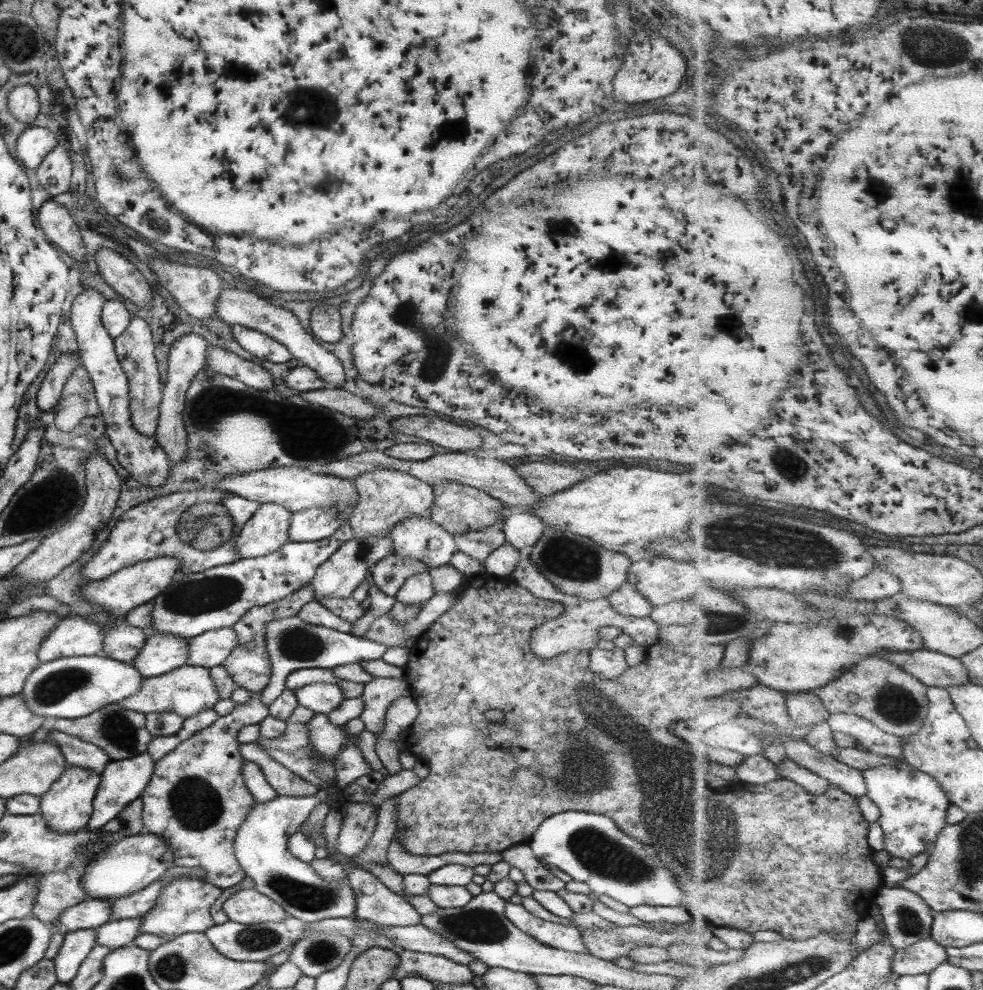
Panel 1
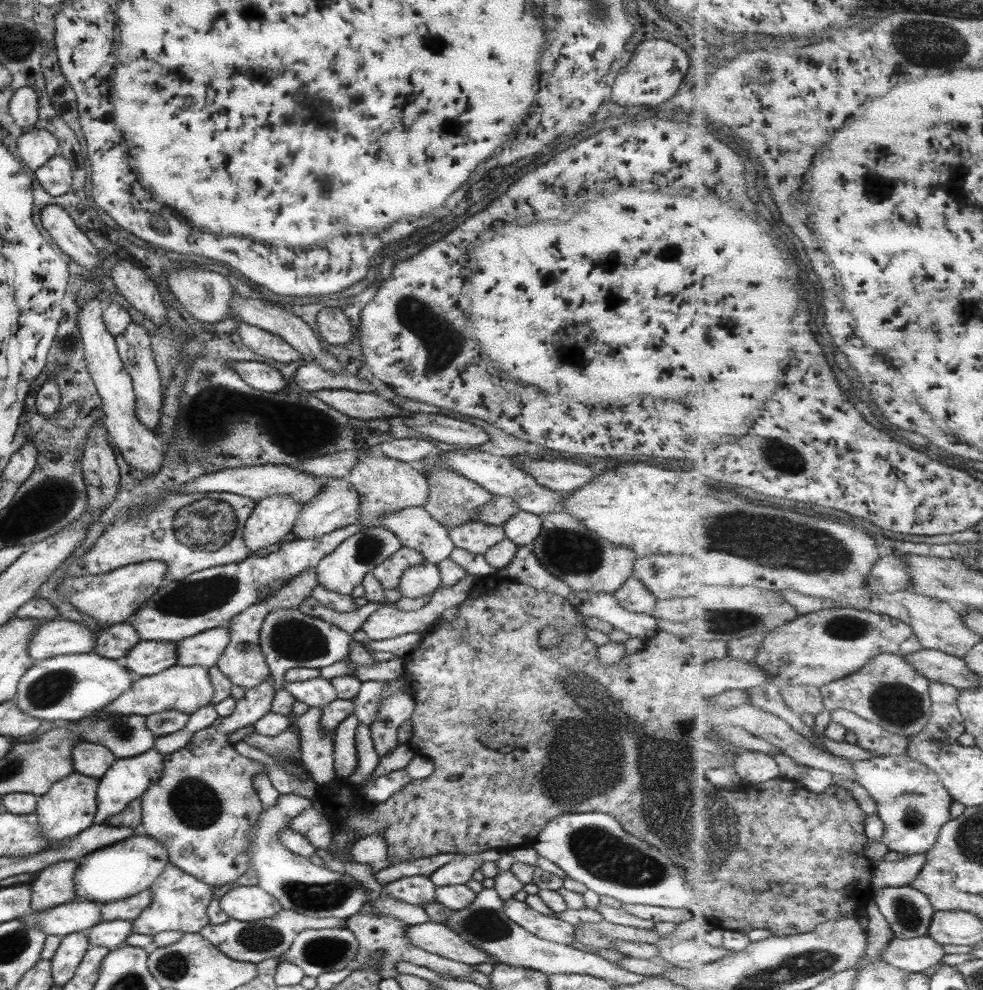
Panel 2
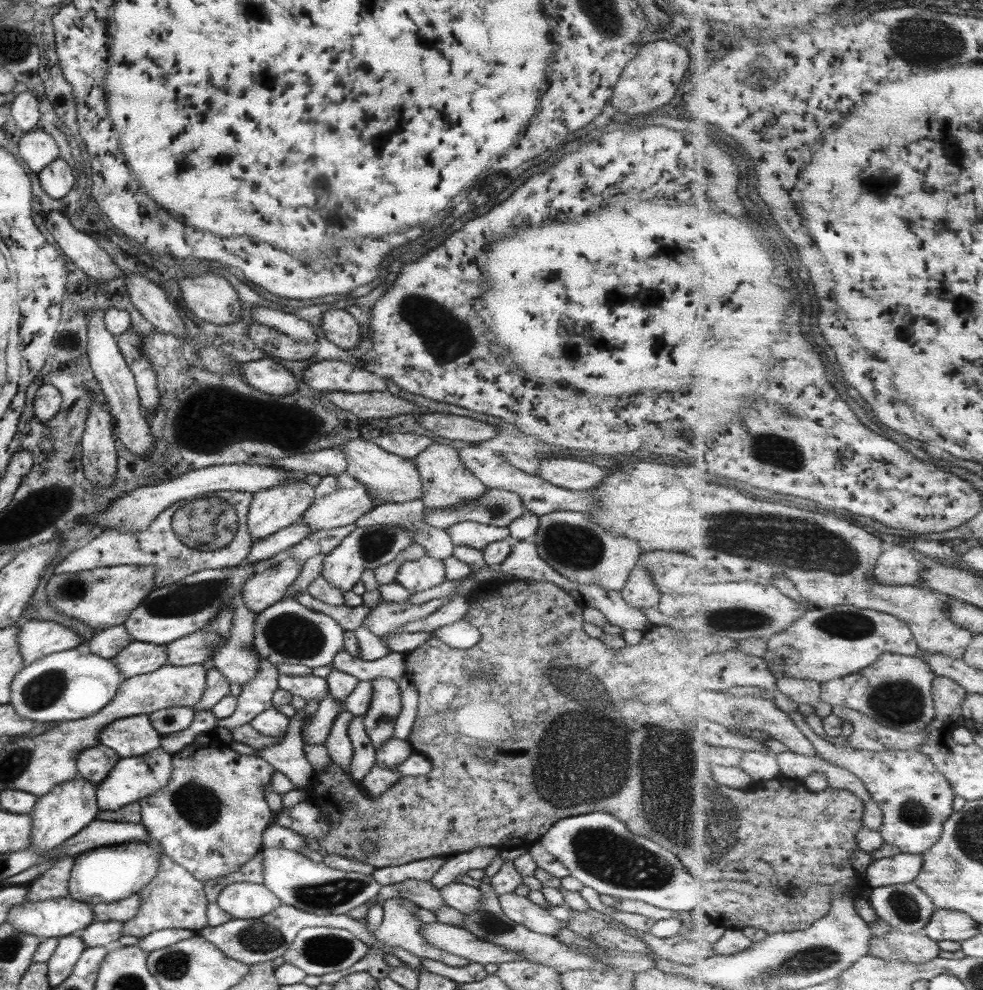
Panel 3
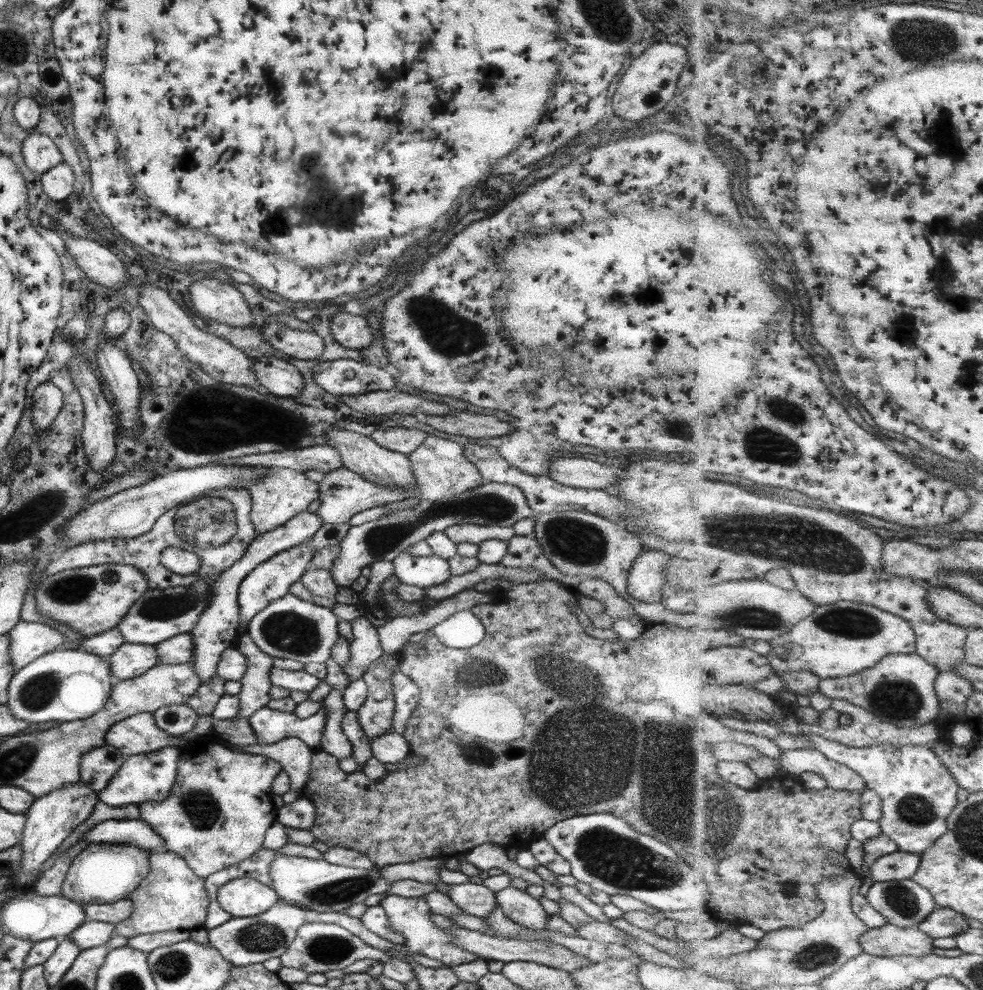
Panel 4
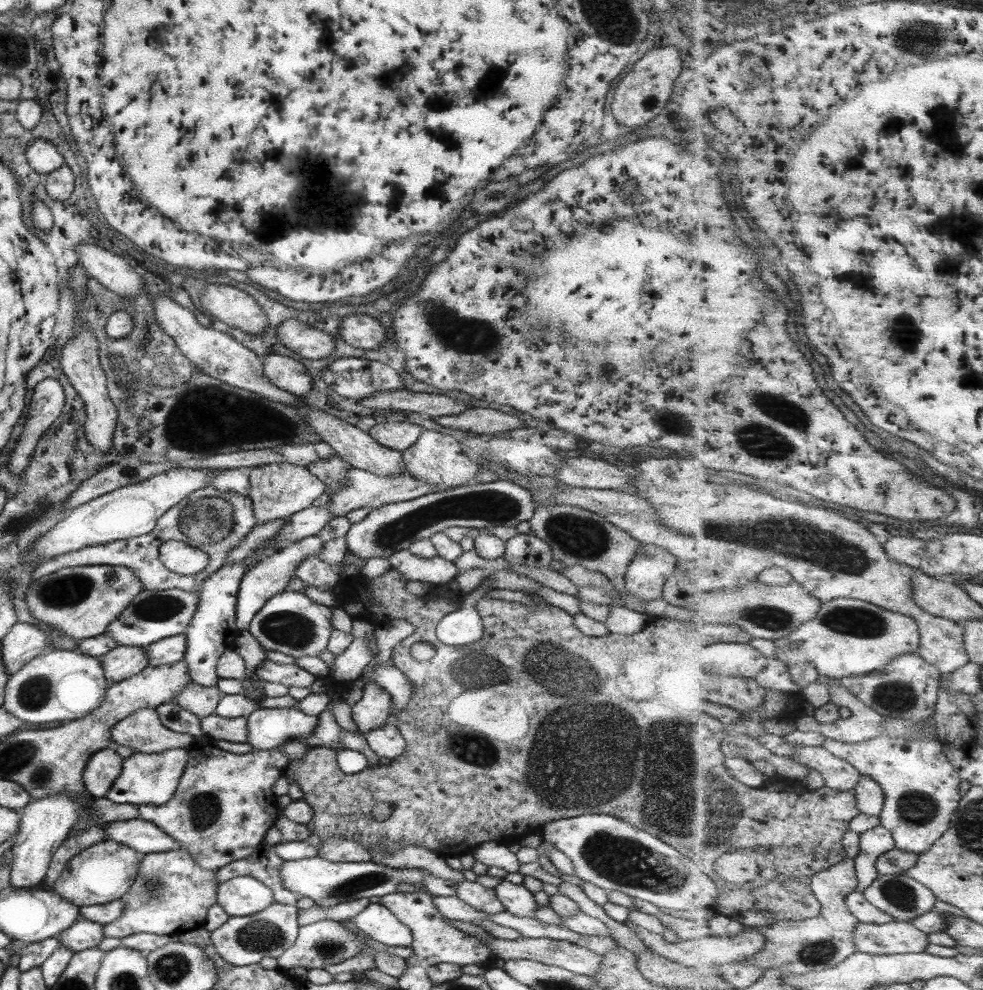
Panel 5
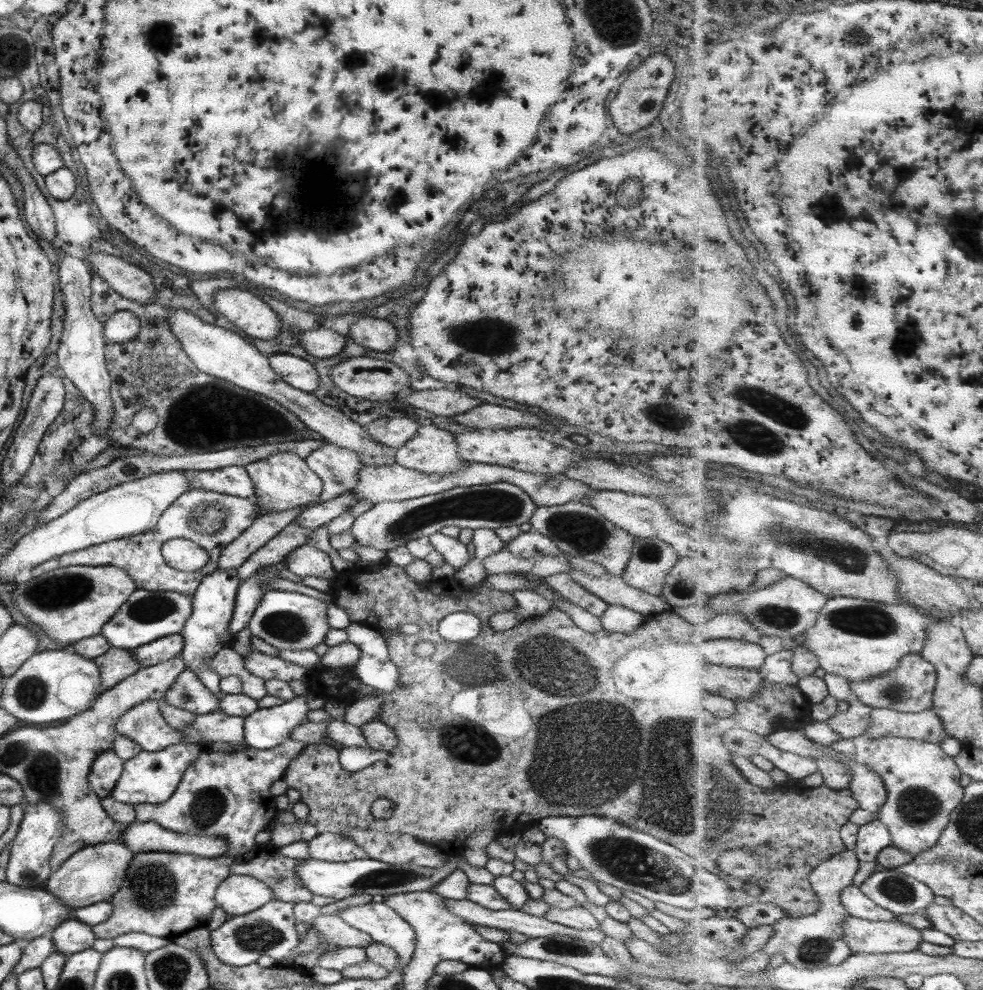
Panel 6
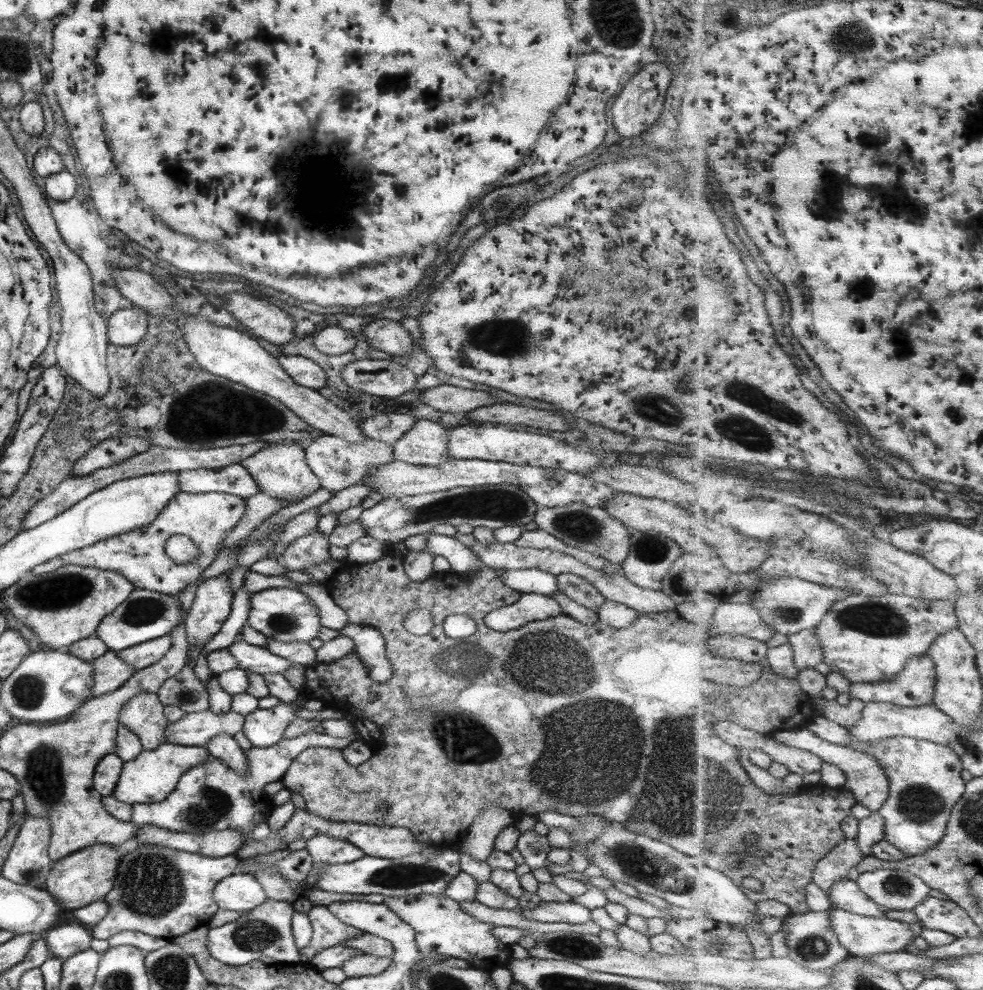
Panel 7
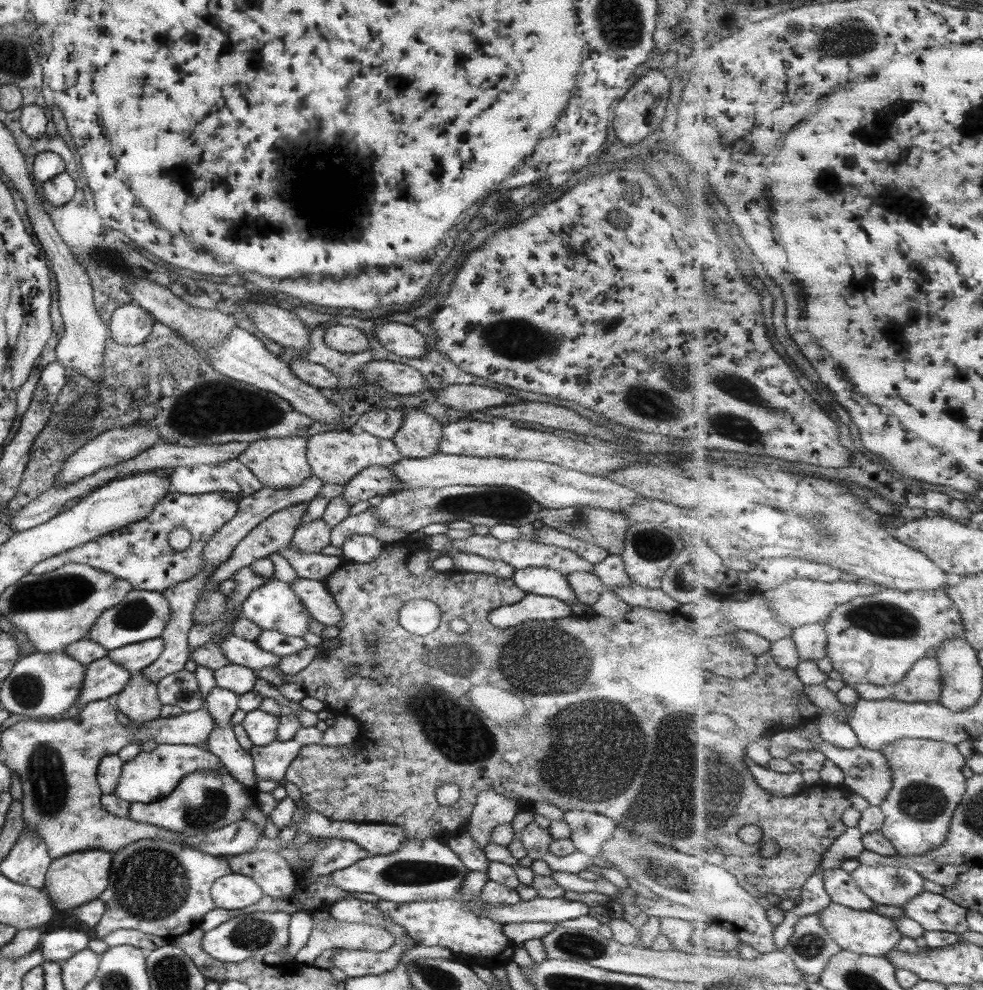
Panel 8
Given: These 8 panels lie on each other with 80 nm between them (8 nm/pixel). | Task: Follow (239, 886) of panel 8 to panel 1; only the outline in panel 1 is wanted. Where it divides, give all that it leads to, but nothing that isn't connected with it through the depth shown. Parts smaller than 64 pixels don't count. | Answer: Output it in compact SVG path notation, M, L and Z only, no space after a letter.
M254 889L234 893L223 902L222 909L229 921L245 925L277 922L288 916L278 904Z

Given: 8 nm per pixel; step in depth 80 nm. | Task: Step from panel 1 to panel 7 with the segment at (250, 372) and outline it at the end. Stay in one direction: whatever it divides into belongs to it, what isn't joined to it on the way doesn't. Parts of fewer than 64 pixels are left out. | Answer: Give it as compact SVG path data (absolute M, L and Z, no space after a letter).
M294 355L279 356L276 360L280 364L281 370L285 372L295 384L313 390L325 386L325 373L322 371L322 368L319 368L318 364L315 364L310 359Z

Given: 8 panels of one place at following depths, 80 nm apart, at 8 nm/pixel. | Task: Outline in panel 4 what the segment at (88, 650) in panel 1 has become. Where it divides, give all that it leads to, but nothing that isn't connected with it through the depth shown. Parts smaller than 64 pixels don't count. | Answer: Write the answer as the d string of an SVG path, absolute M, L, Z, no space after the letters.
M20 620L7 634L10 640L9 656L15 671L38 656L61 648L64 643L64 636L60 631L46 623Z

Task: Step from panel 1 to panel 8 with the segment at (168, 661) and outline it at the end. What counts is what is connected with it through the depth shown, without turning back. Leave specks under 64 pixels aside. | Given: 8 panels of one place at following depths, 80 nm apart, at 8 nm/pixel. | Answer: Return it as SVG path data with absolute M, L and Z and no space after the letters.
M107 655L85 665L82 689L75 705L117 695L130 679L131 673L115 664Z

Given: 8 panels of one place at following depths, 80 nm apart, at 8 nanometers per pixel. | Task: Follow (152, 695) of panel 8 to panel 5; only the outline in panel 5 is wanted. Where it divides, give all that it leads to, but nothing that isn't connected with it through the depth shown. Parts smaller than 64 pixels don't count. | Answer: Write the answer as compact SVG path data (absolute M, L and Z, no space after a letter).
M141 708L116 722L110 732L113 746L121 744L132 753L159 753L193 744L195 737L165 728L154 708Z

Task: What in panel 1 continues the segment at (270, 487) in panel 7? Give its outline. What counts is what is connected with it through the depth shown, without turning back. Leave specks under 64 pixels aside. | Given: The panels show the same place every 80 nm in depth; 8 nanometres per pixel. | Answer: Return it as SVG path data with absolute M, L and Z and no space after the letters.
M265 502L241 527L234 549L239 559L269 555L285 544L288 520L291 516L280 504Z

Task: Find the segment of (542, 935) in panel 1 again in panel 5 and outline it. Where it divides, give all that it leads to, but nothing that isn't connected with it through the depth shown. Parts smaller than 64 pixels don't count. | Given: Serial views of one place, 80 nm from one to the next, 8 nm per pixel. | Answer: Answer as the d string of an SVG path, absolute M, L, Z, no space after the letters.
M503 878L499 885L493 889L497 901L501 903L503 911L519 918L532 918L537 910L533 893L527 891L522 885L511 884Z

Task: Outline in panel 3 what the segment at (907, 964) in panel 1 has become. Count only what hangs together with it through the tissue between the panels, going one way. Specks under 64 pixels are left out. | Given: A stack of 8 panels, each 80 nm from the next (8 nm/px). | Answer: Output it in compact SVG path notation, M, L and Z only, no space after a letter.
M892 928L883 936L870 938L870 954L883 960L903 960L921 964L936 959L942 948L923 932L901 932Z

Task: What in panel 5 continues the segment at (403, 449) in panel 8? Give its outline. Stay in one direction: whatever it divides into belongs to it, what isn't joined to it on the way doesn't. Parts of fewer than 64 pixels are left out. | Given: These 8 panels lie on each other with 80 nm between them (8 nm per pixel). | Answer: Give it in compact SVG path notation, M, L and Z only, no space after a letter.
M424 430L416 438L416 443L413 446L409 446L401 452L401 456L406 472L425 484L432 484L435 491L475 483L480 471L477 462L462 453L457 439L432 430Z

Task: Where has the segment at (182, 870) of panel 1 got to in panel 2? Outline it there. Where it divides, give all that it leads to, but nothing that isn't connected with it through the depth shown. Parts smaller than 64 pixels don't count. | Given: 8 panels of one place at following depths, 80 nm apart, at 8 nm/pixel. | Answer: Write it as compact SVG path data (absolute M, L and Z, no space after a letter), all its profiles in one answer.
M148 889L123 900L99 903L100 920L103 922L110 920L132 921L149 903L151 903L151 892Z

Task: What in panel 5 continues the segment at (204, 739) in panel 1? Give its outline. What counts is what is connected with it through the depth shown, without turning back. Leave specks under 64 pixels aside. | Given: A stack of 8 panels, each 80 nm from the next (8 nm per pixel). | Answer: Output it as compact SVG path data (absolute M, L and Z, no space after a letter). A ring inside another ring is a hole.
M247 630L238 633L232 647L243 659L246 679L250 680L256 688L256 697L253 697L252 700L259 703L266 697L266 694L263 690L262 680L254 673L254 670L267 659L266 652ZM196 743L191 744L187 753L187 764L173 797L162 805L136 805L135 808L138 819L149 821L178 842L199 868L217 870L231 861L249 856L274 826L279 806L272 787L284 775L288 763L283 754L277 754L277 758L211 758L211 752L197 752Z

